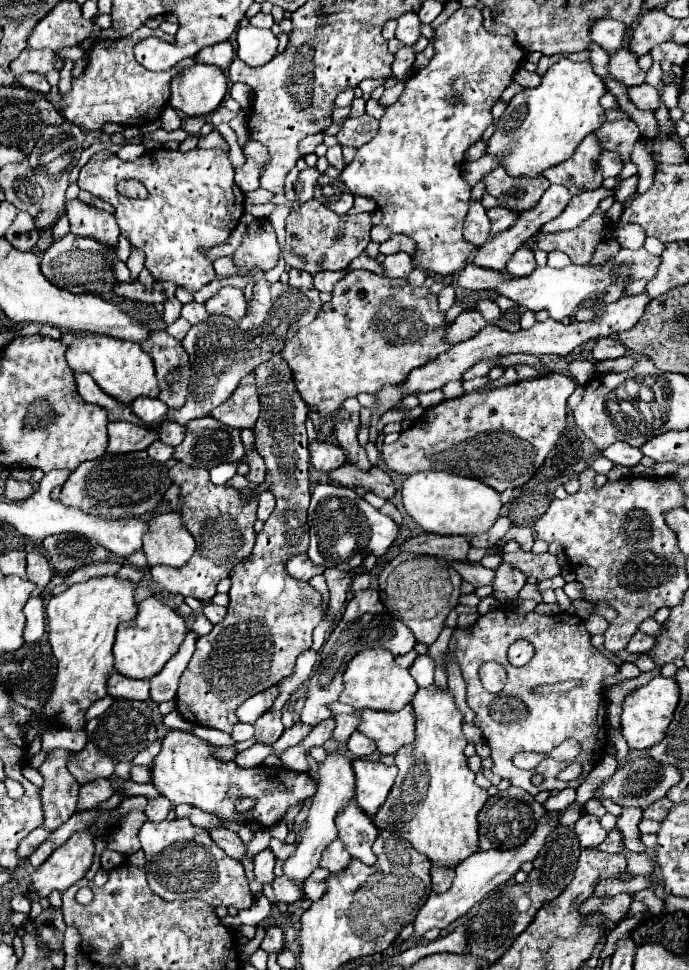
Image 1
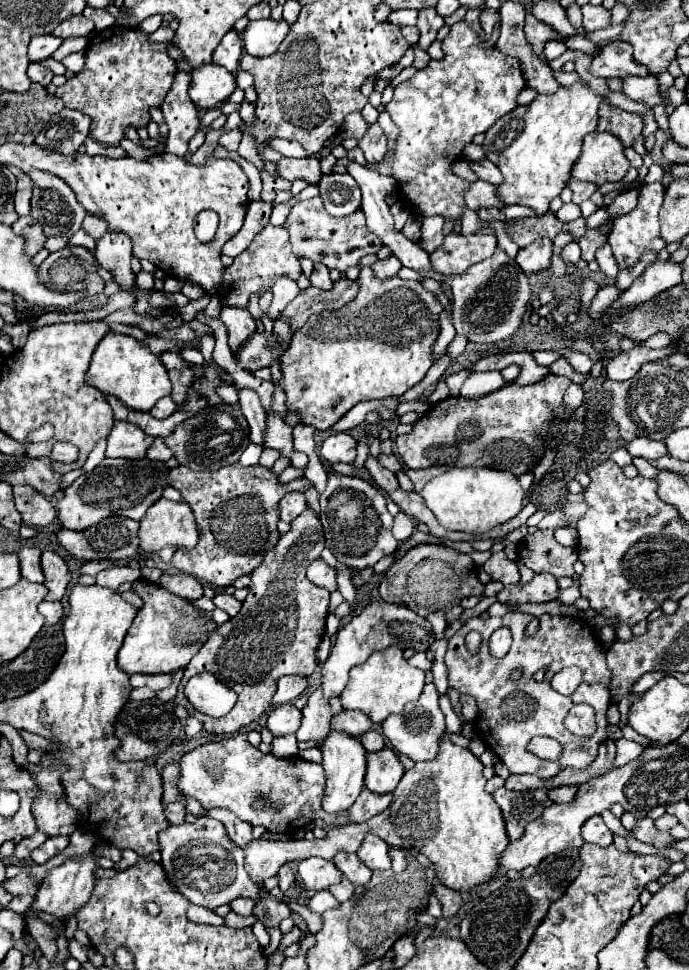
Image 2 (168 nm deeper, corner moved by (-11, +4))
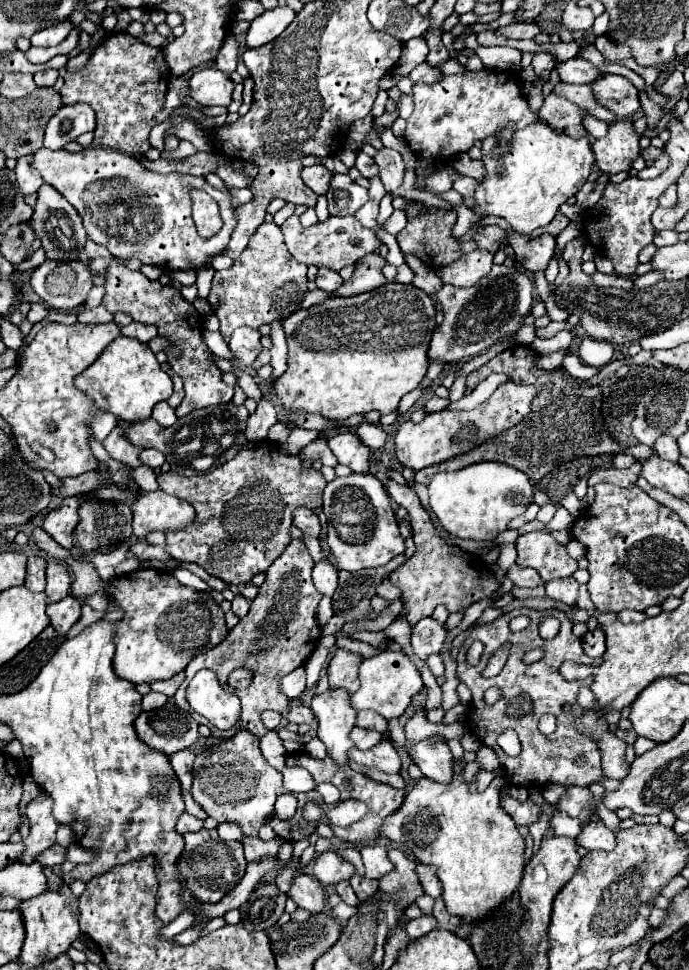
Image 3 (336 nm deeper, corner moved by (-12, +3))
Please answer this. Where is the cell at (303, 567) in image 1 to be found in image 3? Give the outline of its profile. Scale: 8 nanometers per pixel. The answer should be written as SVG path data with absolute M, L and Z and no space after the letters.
M322 561L322 563L316 563L316 565L314 565L312 579L314 579L316 589L318 589L322 595L328 595L328 597L334 595L336 585L338 585L338 571L336 571L328 561Z

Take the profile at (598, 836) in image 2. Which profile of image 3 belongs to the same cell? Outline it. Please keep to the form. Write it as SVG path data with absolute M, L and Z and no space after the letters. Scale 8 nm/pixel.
M592 817L590 823L584 825L580 833L580 845L588 851L602 849L602 851L612 851L616 847L616 837L610 829L604 827L604 823L598 817Z

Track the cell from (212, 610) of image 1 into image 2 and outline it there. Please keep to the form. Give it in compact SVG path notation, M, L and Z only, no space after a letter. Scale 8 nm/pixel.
M217 594L217 596L213 598L213 602L217 604L217 608L225 610L229 616L237 616L239 610L241 610L241 602L235 600L235 598L229 596L229 594Z

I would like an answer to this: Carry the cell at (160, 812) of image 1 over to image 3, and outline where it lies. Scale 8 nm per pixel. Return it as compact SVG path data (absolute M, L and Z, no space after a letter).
M182 813L178 817L178 823L176 823L176 831L182 835L182 833L188 833L188 831L200 831L202 829L202 821L188 815L188 813Z

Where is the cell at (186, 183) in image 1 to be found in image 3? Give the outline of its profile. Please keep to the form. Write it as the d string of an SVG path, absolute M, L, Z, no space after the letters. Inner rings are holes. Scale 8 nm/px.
M42 147L30 155L30 165L40 171L48 185L58 189L76 207L84 219L88 237L108 247L112 255L122 259L136 257L142 263L156 265L166 271L198 271L206 267L212 257L224 253L232 237L232 229L236 229L236 209L232 207L230 191L220 191L202 177L154 173L138 163L132 155L120 151L86 147L78 153L70 153L66 149L50 151ZM194 189L206 191L220 207L224 225L220 233L210 239L202 239L192 221L190 191Z

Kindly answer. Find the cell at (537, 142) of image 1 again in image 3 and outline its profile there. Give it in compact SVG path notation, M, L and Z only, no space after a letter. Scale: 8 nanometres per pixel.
M538 119L520 131L512 131L512 135L500 131L496 137L482 139L482 163L486 177L474 197L478 211L504 217L514 231L526 235L548 225L558 207L586 183L594 153L586 137L572 137Z

